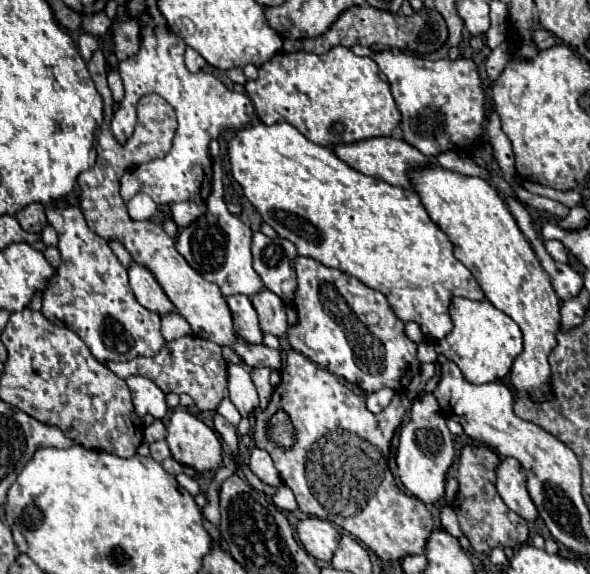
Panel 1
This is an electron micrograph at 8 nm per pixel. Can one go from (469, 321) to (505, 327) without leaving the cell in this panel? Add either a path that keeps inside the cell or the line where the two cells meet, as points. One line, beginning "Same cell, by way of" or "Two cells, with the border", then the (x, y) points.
Same cell, by way of (503, 329)

